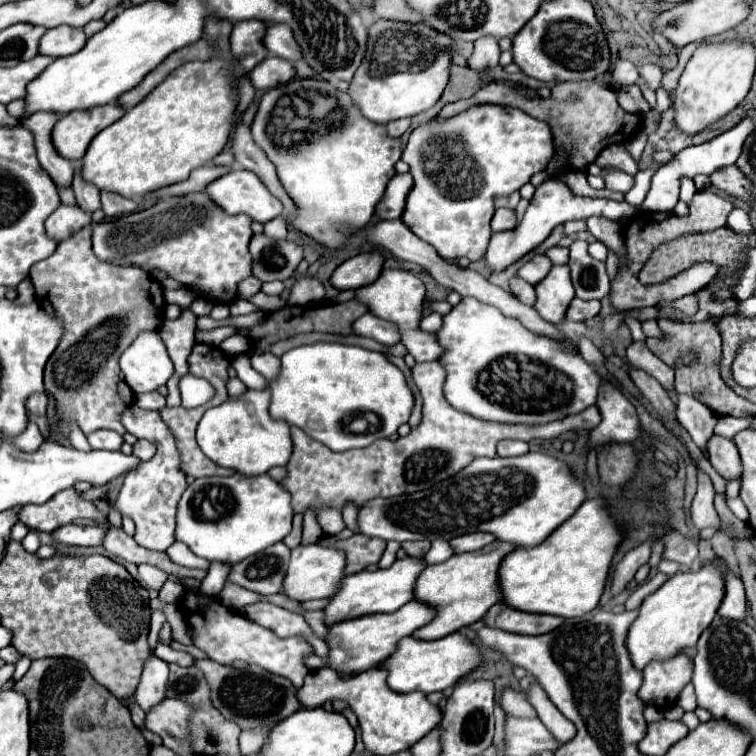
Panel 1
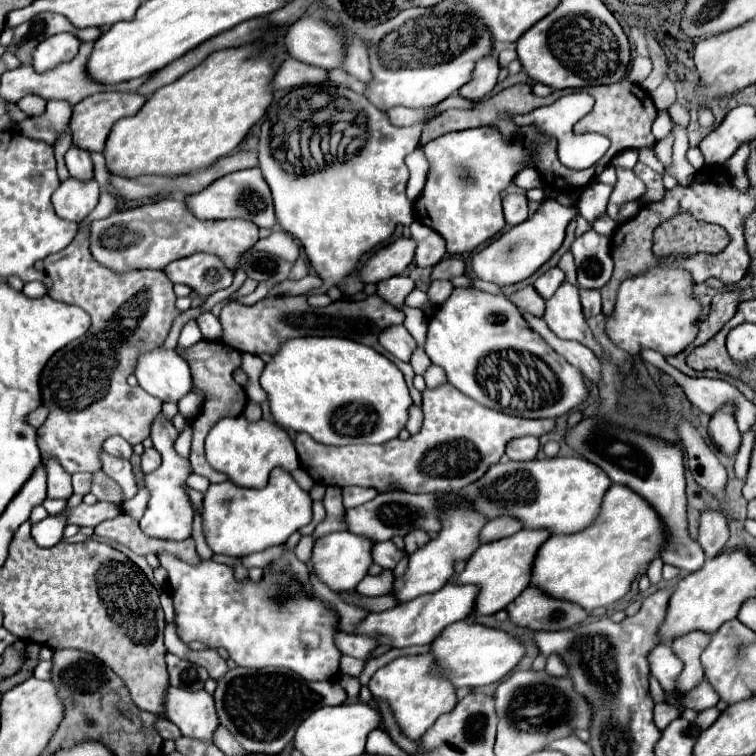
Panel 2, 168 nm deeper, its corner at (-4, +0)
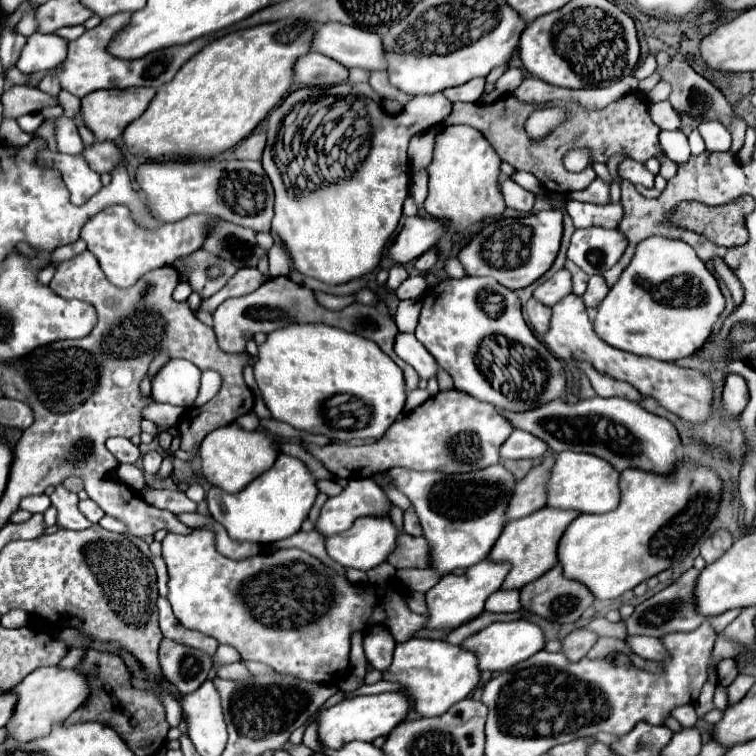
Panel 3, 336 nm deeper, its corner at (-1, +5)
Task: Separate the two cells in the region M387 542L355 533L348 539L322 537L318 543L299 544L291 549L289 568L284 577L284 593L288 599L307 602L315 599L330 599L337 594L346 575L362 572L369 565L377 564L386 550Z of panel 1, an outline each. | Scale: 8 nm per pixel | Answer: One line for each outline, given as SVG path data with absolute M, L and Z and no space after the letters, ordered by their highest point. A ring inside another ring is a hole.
M355 533L348 539L322 537L318 543L344 550L347 556L347 567L345 569L347 575L362 572L372 564L378 565L387 544L385 540L380 538L371 538L359 533Z
M319 543L299 544L291 549L289 568L284 577L284 593L288 599L307 602L315 599L330 599L337 594L343 578L346 577L347 556L344 550Z

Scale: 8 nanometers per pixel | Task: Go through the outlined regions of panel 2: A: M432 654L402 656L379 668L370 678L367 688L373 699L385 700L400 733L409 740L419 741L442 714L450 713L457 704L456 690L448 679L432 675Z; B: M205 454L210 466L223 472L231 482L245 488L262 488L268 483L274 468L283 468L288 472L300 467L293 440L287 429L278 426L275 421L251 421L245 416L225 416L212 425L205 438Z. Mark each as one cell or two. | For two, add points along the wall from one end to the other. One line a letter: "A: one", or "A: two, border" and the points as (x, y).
A: one
B: one

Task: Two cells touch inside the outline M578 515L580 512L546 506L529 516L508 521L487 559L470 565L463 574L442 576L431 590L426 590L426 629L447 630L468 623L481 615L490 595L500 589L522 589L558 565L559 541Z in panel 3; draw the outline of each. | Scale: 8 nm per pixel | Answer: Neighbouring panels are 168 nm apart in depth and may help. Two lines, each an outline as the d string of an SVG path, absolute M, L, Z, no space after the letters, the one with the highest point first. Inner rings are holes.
M546 506L529 516L508 521L488 556L492 561L508 561L512 565L501 589L522 589L558 565L559 541L578 515L580 512Z
M487 558L476 565L470 565L463 574L450 573L442 576L431 590L426 590L428 607L426 629L453 629L479 617L490 595L497 593L503 586L511 566L508 561L492 561Z

